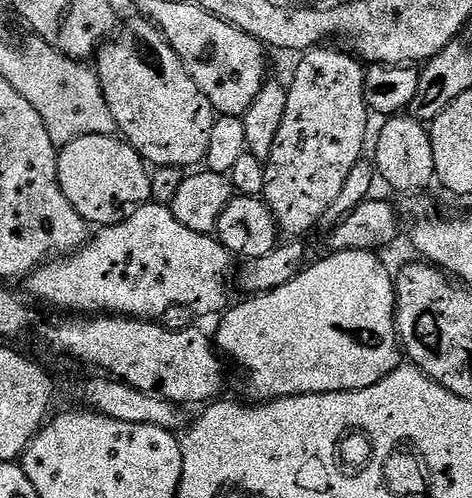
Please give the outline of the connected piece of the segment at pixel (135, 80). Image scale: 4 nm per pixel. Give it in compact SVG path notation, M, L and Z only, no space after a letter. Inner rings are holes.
M147 18L135 19L128 20L125 24L123 21L114 38L105 40L94 57L94 71L100 79L106 106L110 106L110 114L114 114L116 132L145 162L156 168L188 170L193 166L203 165L206 161L206 150L210 146L210 130L218 114L210 106L206 94L202 94L198 82L190 78L174 46L166 42L160 29Z

